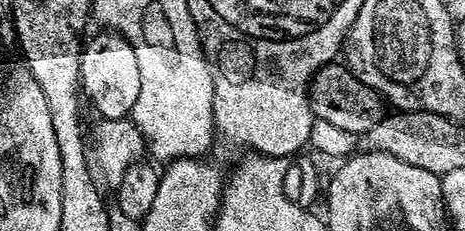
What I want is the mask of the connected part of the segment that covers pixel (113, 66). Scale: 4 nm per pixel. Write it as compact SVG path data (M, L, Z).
M99 32L91 43L86 43L82 51L81 90L91 97L95 110L104 114L107 120L123 120L130 115L137 102L137 92L141 92L141 68L137 66L137 56L127 39L118 32Z

